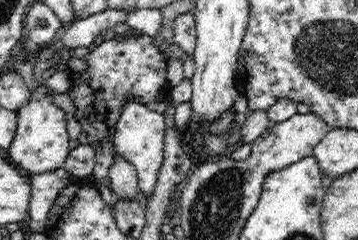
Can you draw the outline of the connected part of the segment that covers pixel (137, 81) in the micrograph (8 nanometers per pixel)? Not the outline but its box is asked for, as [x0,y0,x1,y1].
[67,30,168,181]

